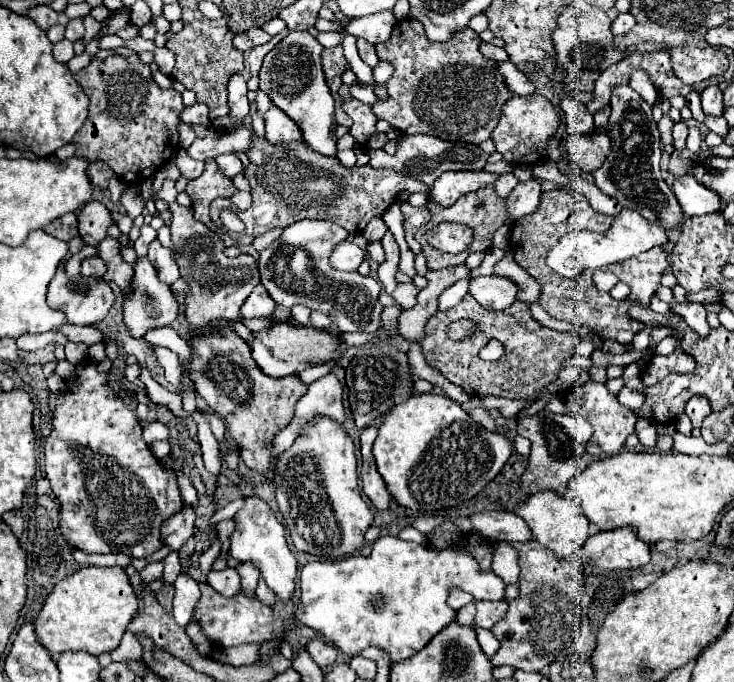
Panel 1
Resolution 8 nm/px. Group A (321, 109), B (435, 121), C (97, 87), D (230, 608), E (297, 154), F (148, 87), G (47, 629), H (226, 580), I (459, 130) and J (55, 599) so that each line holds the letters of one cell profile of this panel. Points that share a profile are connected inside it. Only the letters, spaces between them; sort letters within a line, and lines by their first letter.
A
B I
C F
D
E
G J
H

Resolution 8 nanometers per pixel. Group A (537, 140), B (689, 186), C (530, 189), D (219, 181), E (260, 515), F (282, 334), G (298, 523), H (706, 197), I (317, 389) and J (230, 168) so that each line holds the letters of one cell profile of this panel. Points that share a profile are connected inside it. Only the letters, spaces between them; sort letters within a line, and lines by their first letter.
A
B H
C
D
E
F
G
I
J

